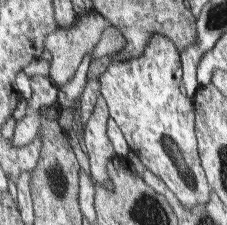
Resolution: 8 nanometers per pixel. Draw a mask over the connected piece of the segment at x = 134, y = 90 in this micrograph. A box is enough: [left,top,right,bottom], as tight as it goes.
[97,32,200,209]

